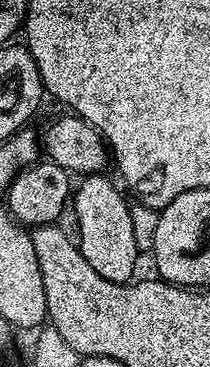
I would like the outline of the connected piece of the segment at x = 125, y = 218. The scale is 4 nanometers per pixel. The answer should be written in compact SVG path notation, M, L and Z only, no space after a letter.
M103 173L87 175L81 181L84 183L75 187L76 226L80 229L78 245L82 256L86 256L86 264L90 264L90 268L94 268L98 276L111 282L129 283L135 275L132 273L136 270L136 254L138 255L134 227L131 224L132 206L124 199L125 191L104 177L108 176Z

